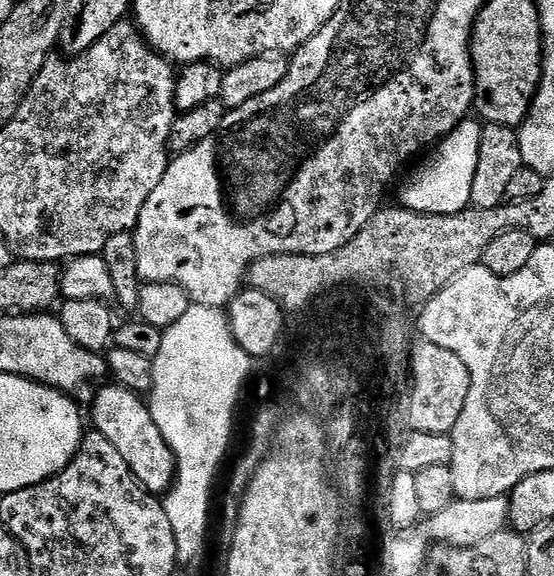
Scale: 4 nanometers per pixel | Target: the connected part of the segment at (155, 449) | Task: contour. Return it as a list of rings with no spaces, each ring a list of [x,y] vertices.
[[[117,384],[99,385],[94,394],[94,403],[88,410],[88,418],[94,421],[93,429],[124,459],[124,464],[133,472],[134,478],[149,494],[162,496],[174,484],[174,475],[178,465],[174,459],[172,448],[168,448],[168,440],[160,436],[160,428],[156,428],[156,420],[152,420],[152,412],[147,399],[141,394]]]

